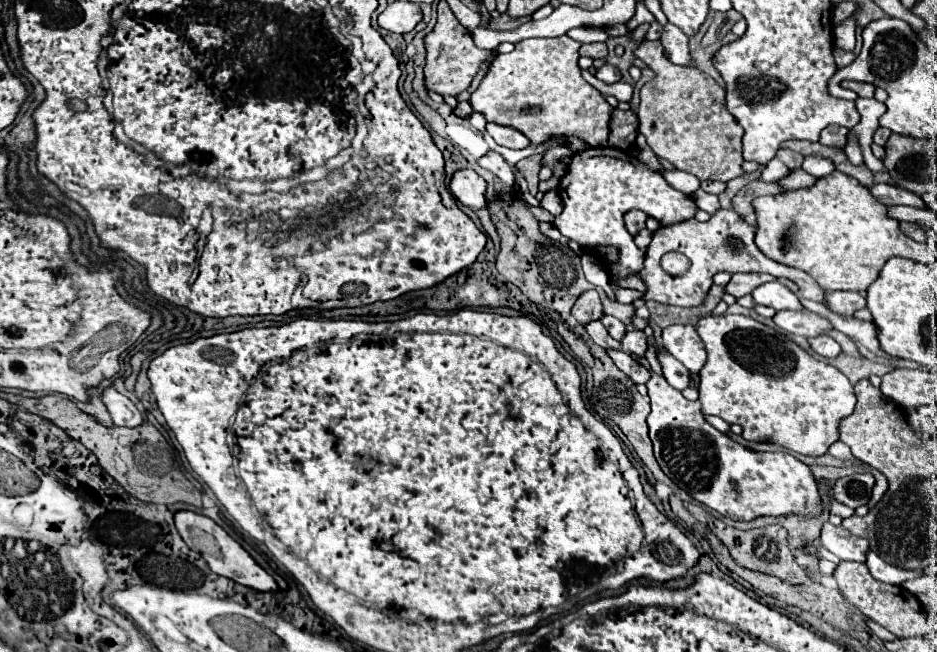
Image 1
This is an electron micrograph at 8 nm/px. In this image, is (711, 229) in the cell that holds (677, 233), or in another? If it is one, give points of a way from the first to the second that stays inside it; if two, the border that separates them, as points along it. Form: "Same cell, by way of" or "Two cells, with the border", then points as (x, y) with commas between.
Same cell, by way of (696, 239)

